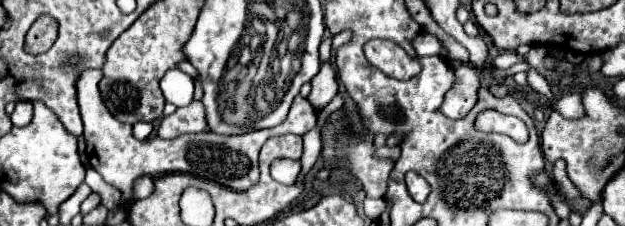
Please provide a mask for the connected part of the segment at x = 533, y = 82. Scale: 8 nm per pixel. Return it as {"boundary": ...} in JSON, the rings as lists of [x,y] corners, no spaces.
{"boundary":[[[530,68],[526,73],[528,77],[528,85],[531,89],[546,96],[549,100],[554,98],[554,94],[552,93],[547,80],[539,75],[534,68]]]}

